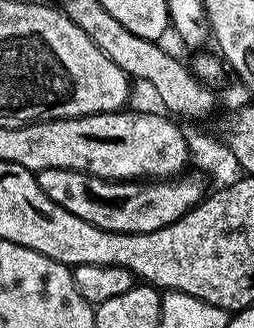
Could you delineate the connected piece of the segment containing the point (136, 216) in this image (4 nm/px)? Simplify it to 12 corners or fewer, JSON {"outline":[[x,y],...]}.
{"outline":[[52,168],[39,186],[112,232],[171,226],[200,202],[200,175],[104,180]]}

